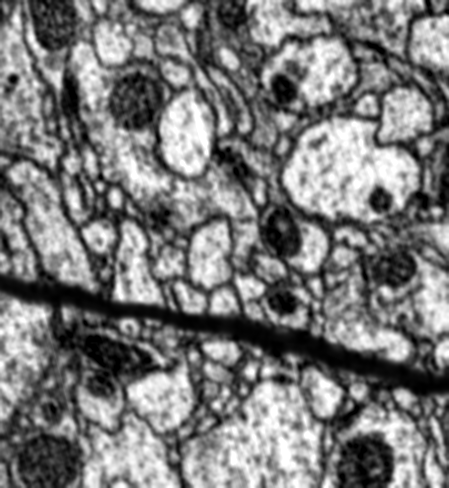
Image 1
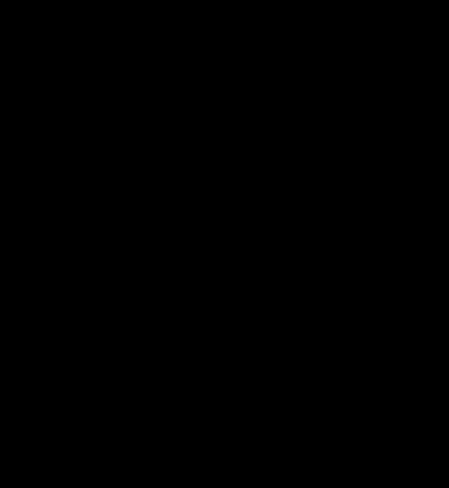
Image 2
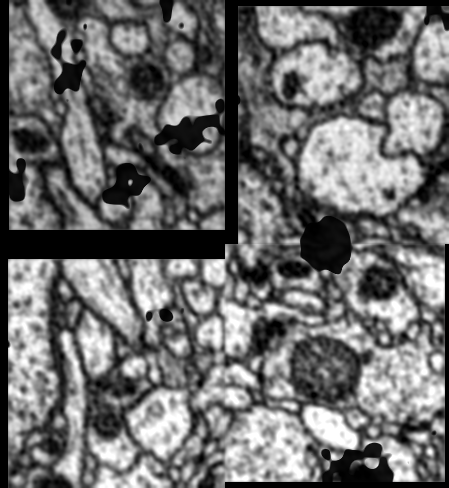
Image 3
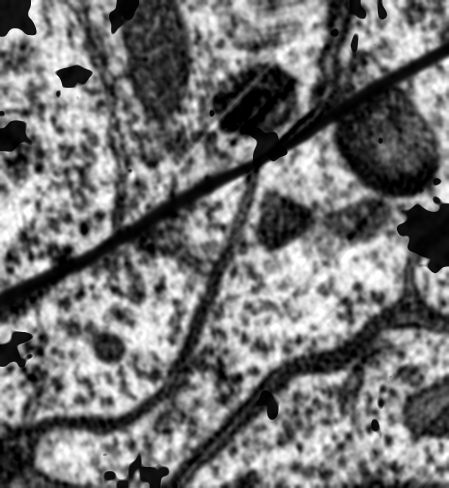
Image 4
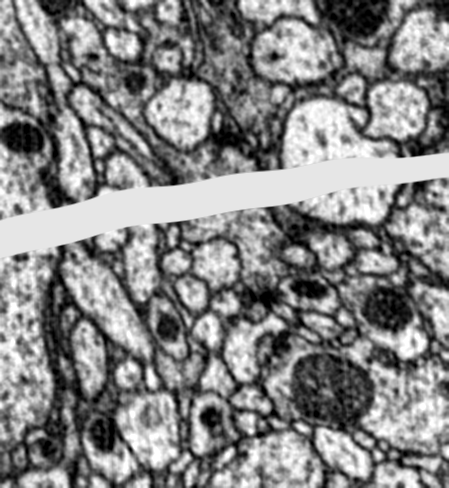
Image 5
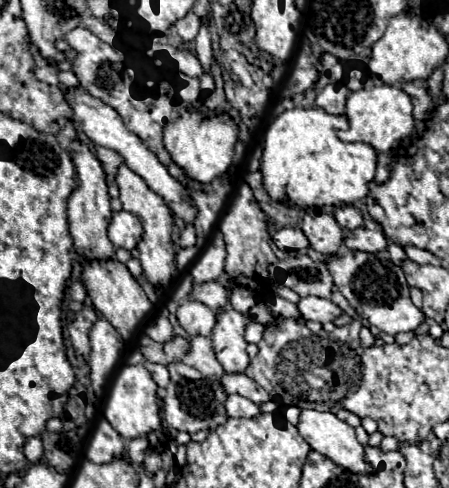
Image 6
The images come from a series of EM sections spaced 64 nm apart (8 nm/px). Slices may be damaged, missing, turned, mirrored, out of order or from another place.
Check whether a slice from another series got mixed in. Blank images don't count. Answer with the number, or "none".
4

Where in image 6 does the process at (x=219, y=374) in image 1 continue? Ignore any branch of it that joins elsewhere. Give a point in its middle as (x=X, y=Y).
(x=236, y=407)

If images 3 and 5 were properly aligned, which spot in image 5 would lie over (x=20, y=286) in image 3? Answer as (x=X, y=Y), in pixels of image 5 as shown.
(x=14, y=287)

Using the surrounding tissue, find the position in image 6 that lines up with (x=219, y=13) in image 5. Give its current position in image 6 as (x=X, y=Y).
(x=240, y=41)

